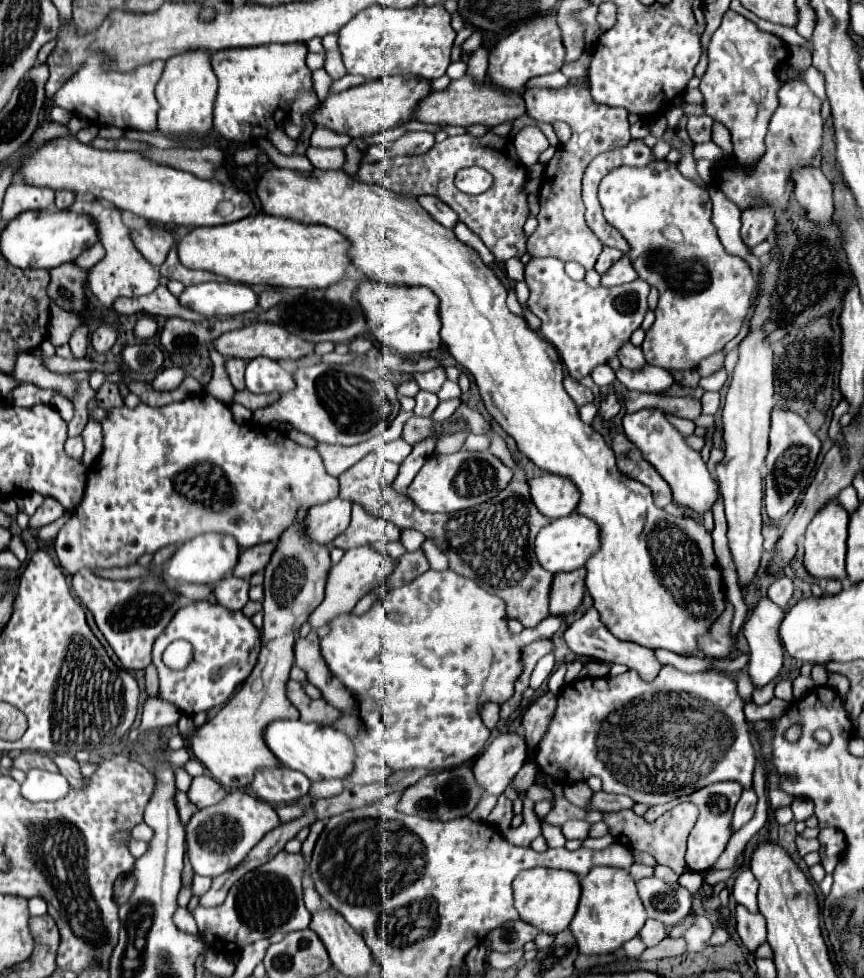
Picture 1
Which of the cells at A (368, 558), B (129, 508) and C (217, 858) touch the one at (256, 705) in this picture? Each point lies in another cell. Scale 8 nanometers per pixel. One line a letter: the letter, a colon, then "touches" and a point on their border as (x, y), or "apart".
A: touches (324, 593)
B: touches (292, 521)
C: touches (238, 789)

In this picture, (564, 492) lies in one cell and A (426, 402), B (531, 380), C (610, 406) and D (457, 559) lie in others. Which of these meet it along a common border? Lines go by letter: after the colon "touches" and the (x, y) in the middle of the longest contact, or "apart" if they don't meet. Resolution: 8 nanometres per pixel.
A: apart
B: touches (570, 480)
C: apart
D: touches (535, 504)

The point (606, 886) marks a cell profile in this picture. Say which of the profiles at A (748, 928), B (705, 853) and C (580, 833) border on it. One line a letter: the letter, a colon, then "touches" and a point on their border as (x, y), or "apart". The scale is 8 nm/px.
A: apart
B: apart
C: apart

